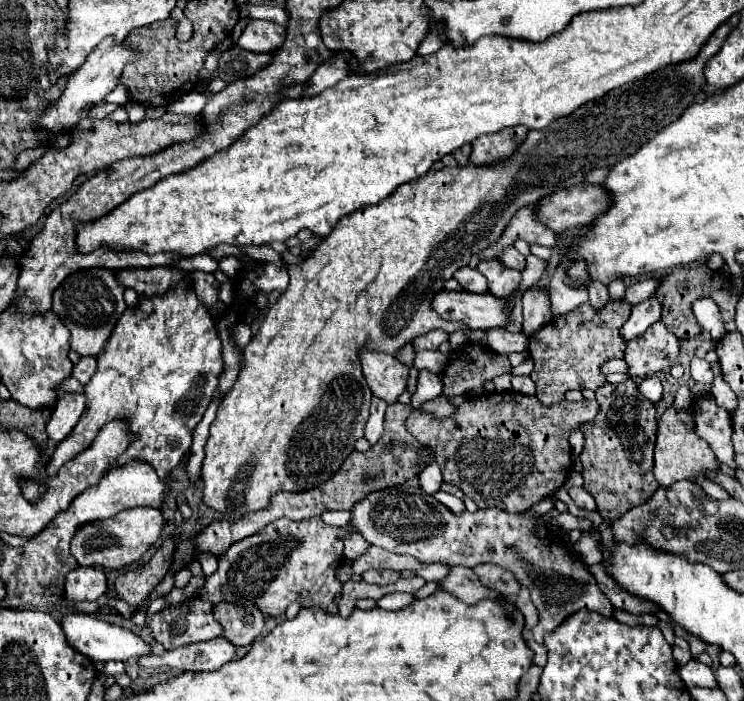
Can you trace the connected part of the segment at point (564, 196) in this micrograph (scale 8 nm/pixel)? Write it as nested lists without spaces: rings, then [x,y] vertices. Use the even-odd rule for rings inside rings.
[[[579,183],[571,189],[561,189],[551,197],[541,199],[539,219],[555,233],[593,223],[611,207],[611,193],[601,185]]]

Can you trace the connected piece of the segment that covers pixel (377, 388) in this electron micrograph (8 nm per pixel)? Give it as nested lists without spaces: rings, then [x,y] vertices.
[[[365,351],[359,357],[371,393],[383,399],[387,405],[393,405],[407,389],[409,369],[389,353]]]

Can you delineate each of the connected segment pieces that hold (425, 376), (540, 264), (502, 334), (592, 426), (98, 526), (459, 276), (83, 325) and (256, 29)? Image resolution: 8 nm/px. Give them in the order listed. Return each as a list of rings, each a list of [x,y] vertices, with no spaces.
[[[421,369],[419,371],[419,379],[417,379],[417,391],[413,393],[413,399],[411,399],[411,405],[417,407],[421,405],[423,401],[429,401],[429,399],[435,399],[439,393],[441,393],[443,385],[441,385],[441,377],[437,373],[431,373],[427,369]]]
[[[529,255],[529,257],[527,257],[527,267],[525,267],[525,271],[523,271],[523,277],[527,277],[531,285],[535,285],[535,283],[541,279],[545,267],[547,267],[547,261],[543,261],[543,259],[535,257],[535,255]]]
[[[487,329],[487,345],[499,353],[499,355],[509,355],[513,351],[523,351],[527,349],[527,339],[523,333],[511,333],[507,329]]]
[[[627,379],[619,385],[605,383],[597,389],[597,403],[601,405],[599,415],[581,425],[581,433],[585,435],[585,447],[581,453],[583,463],[583,479],[587,493],[593,495],[597,501],[597,511],[603,519],[615,521],[635,505],[643,505],[643,501],[649,501],[649,497],[659,489],[655,477],[653,477],[653,447],[655,447],[655,431],[657,431],[657,413],[655,405],[647,401],[633,379]]]
[[[135,507],[119,511],[111,519],[93,521],[83,525],[71,539],[71,555],[79,565],[103,567],[103,569],[123,569],[137,563],[147,549],[155,545],[163,531],[163,513],[153,507]]]
[[[463,267],[463,269],[459,269],[459,273],[455,273],[455,279],[463,285],[465,291],[487,293],[487,279],[477,269]]]
[[[81,269],[69,275],[53,293],[53,313],[71,331],[71,349],[81,357],[99,357],[111,337],[121,313],[127,309],[123,301],[125,287],[115,281],[113,269]]]
[[[249,21],[243,29],[237,45],[247,51],[277,51],[285,41],[285,27],[269,21]]]

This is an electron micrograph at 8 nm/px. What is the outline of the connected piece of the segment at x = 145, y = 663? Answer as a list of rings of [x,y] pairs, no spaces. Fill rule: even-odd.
[[[225,637],[193,643],[187,647],[179,647],[173,651],[165,651],[163,655],[141,657],[141,667],[171,667],[177,671],[213,671],[223,667],[235,657],[237,647],[227,643]]]

